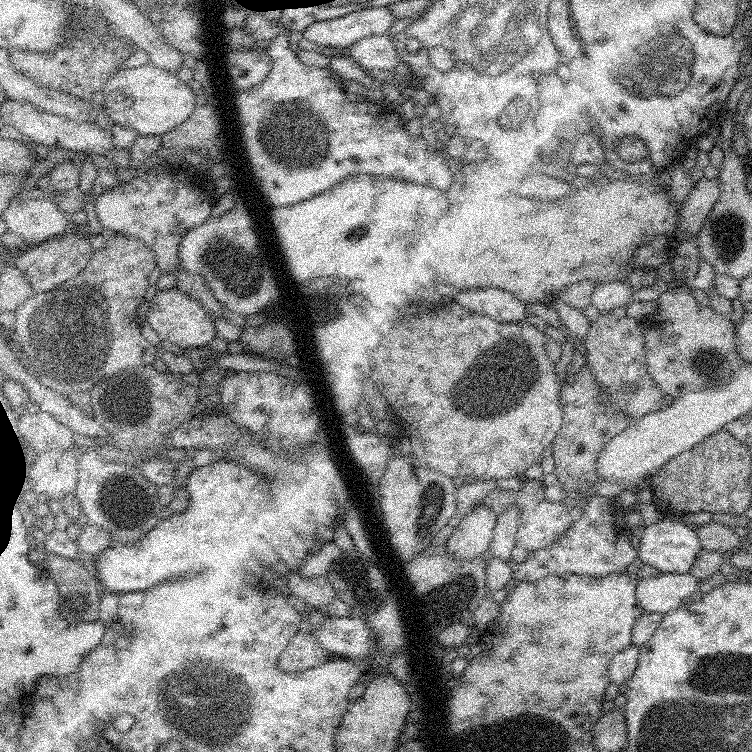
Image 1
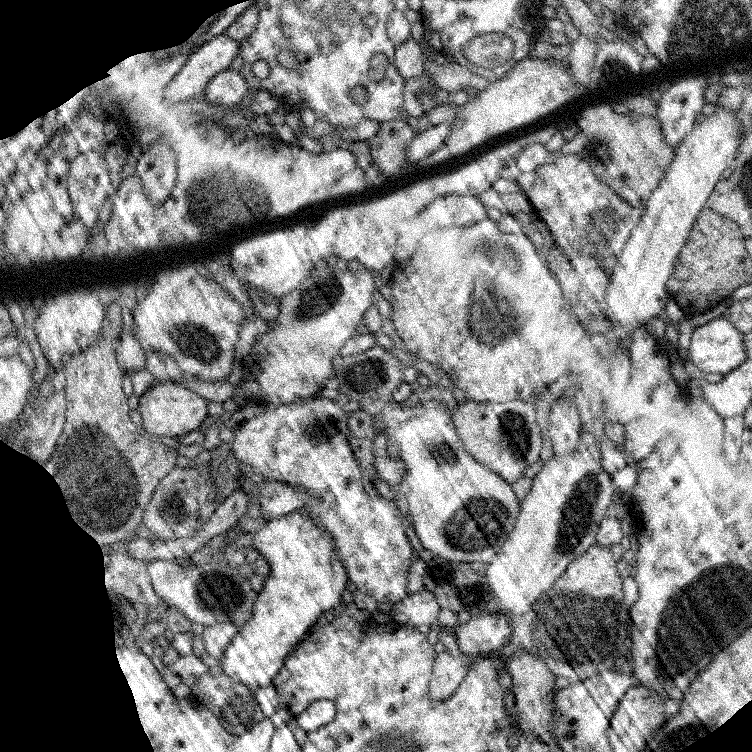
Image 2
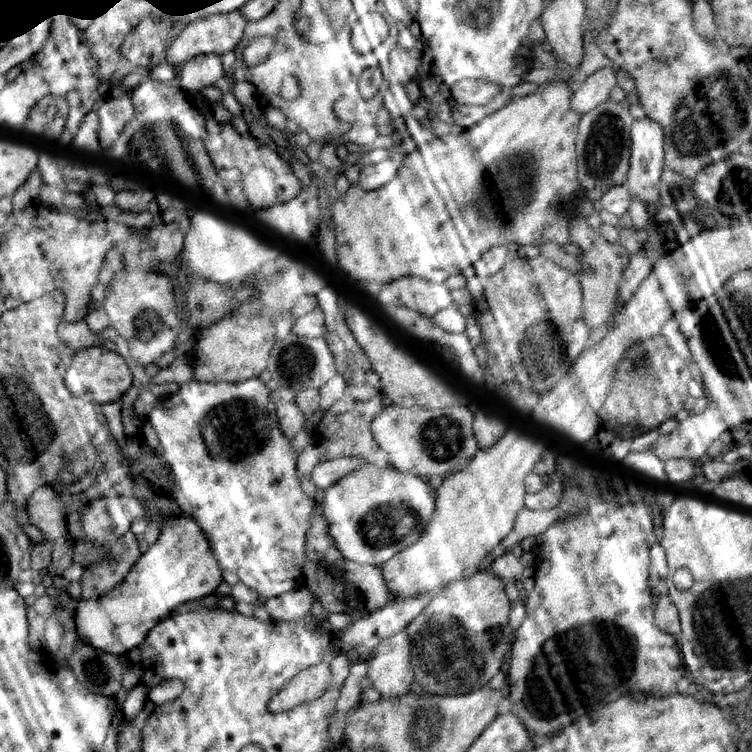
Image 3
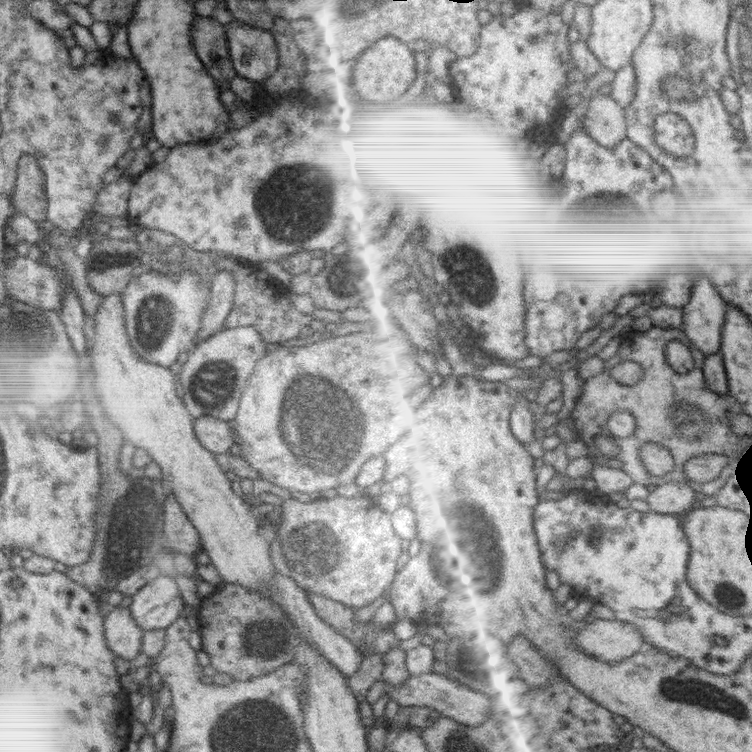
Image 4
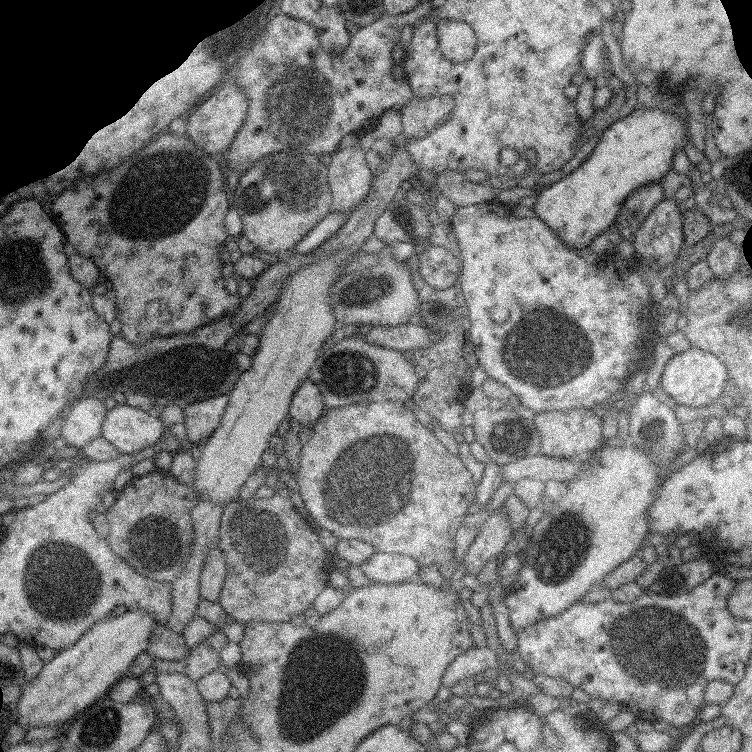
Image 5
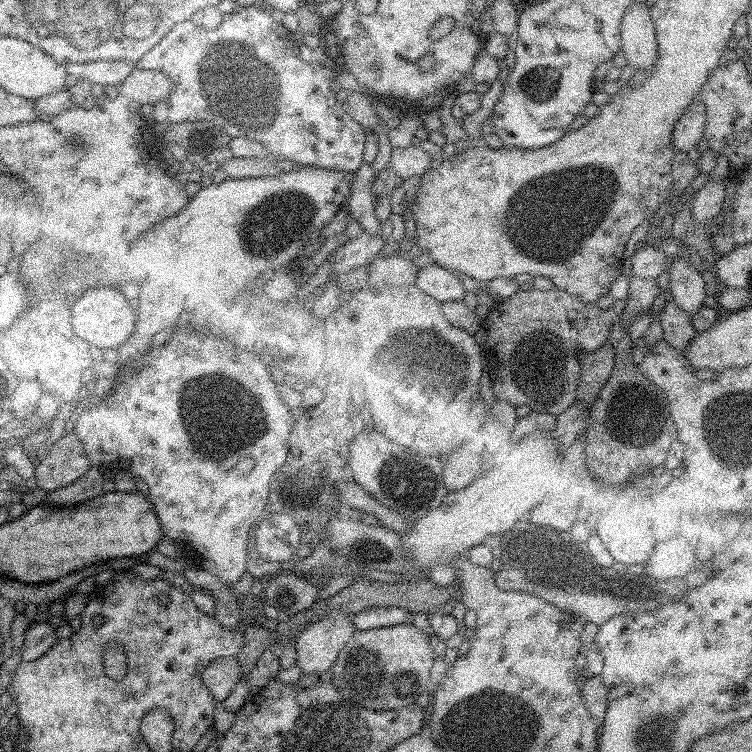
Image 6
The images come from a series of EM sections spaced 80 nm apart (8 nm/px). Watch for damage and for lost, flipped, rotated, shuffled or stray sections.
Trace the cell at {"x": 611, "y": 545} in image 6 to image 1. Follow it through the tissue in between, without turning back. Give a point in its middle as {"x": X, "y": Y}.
{"x": 670, "y": 547}

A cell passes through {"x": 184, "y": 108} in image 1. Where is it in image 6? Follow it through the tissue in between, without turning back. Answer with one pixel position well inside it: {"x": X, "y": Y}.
{"x": 17, "y": 65}

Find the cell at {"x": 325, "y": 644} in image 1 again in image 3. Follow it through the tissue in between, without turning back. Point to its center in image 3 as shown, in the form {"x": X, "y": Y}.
{"x": 396, "y": 617}

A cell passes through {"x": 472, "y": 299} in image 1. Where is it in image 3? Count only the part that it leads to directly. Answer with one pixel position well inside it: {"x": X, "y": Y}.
{"x": 430, "y": 298}

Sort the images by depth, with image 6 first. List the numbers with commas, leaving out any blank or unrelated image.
6, 5, 4, 3, 2, 1

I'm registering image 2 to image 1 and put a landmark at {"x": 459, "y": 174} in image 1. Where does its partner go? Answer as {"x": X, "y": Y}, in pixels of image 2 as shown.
{"x": 363, "y": 148}

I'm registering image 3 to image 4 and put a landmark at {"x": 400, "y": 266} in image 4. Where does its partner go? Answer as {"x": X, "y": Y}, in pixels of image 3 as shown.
{"x": 283, "y": 291}

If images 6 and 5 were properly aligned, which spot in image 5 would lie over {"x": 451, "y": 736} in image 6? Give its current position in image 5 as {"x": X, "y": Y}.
{"x": 191, "y": 170}

